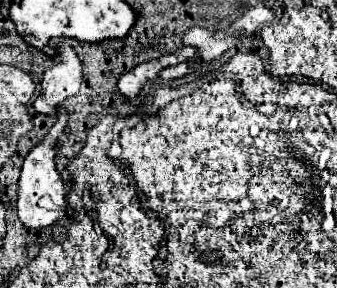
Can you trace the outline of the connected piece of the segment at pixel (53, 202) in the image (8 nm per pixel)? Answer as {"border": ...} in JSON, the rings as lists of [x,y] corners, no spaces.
{"border":[[[59,115],[59,121],[53,125],[49,135],[29,151],[29,155],[23,161],[21,167],[21,177],[19,177],[19,191],[17,191],[17,215],[21,223],[29,229],[43,229],[53,225],[57,219],[61,219],[66,214],[67,208],[67,189],[65,183],[55,167],[55,157],[59,155],[57,145],[63,137],[63,129],[67,125],[67,115]]]}

